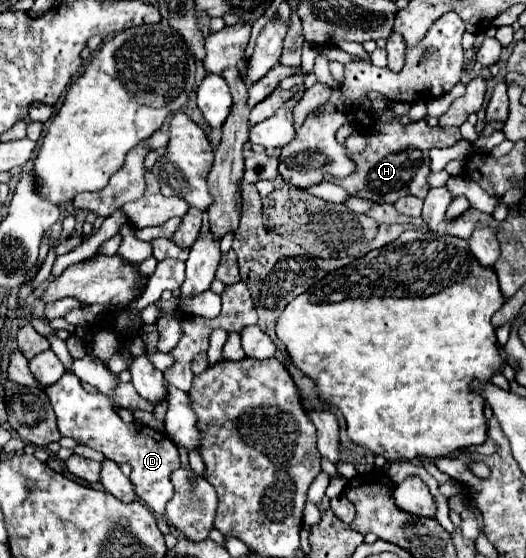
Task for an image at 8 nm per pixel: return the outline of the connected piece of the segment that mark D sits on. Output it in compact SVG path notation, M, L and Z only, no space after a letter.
M64 374L58 380L58 384L54 384L52 388L46 388L46 394L50 398L54 412L56 412L60 434L72 436L80 444L102 452L108 460L128 462L132 466L130 480L134 484L136 494L156 516L164 516L166 504L174 492L172 482L170 482L170 474L176 468L180 468L178 450L172 444L172 440L168 440L168 436L164 436L162 432L156 432L148 426L146 426L146 434L142 434L138 423L125 424L122 422L120 416L116 414L112 402L108 400L108 396L104 396L100 392L88 394L80 386L80 380L74 374Z

